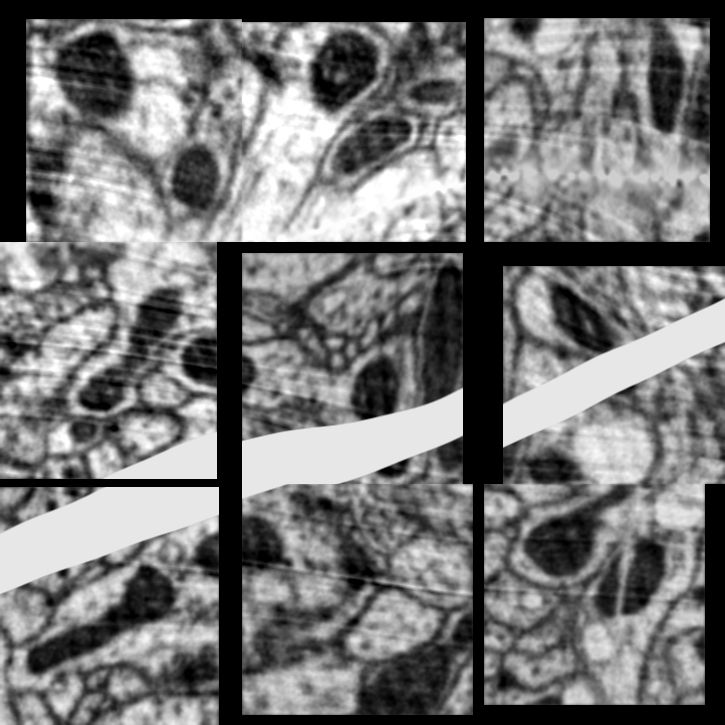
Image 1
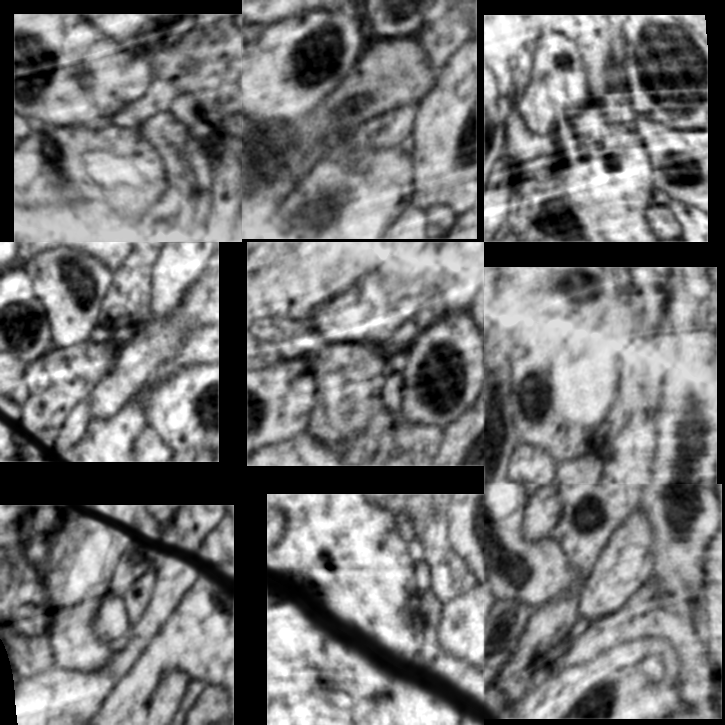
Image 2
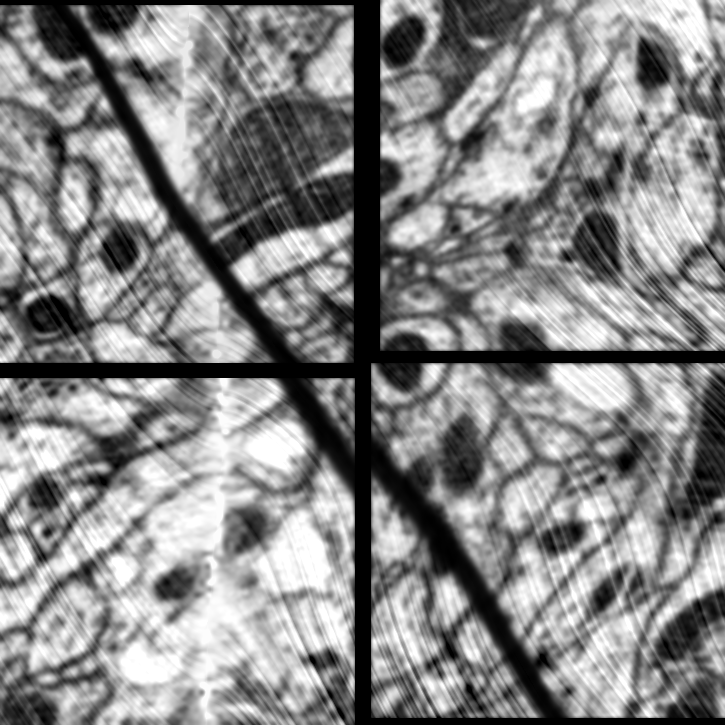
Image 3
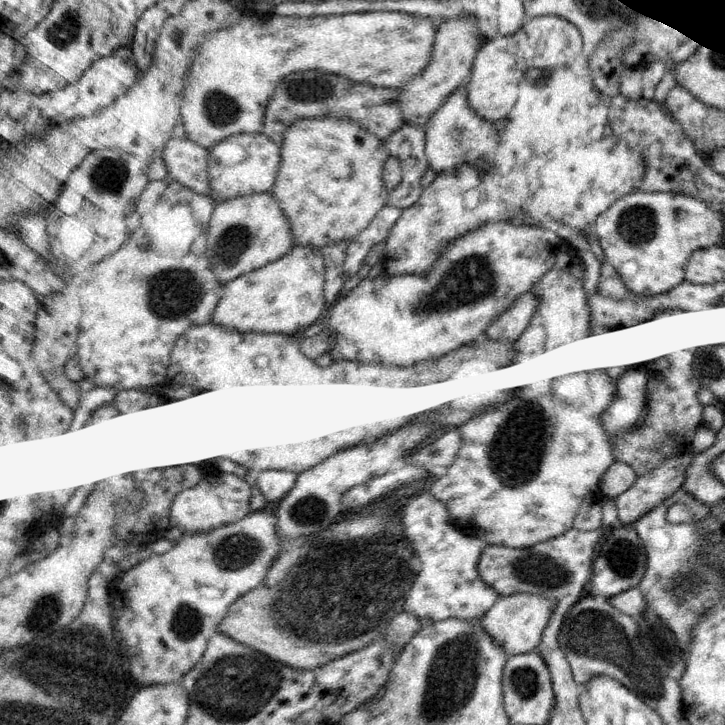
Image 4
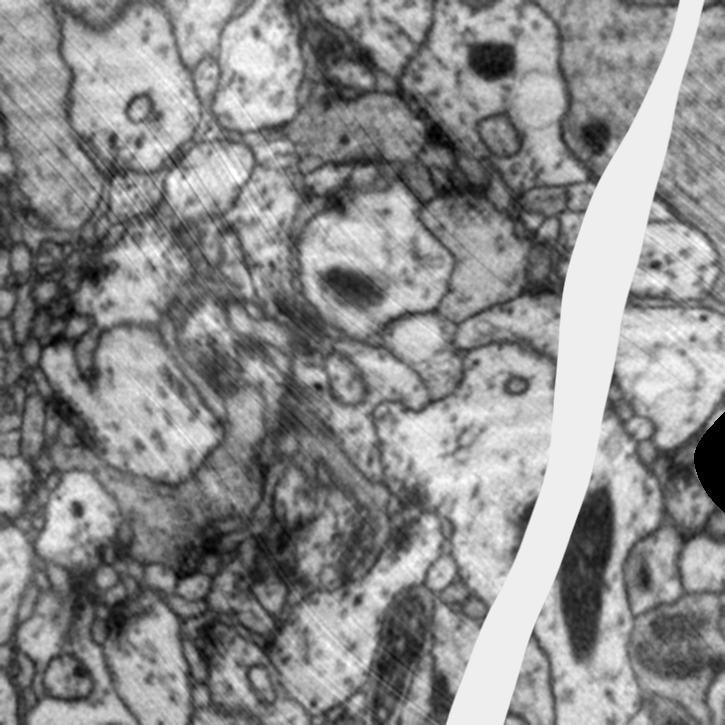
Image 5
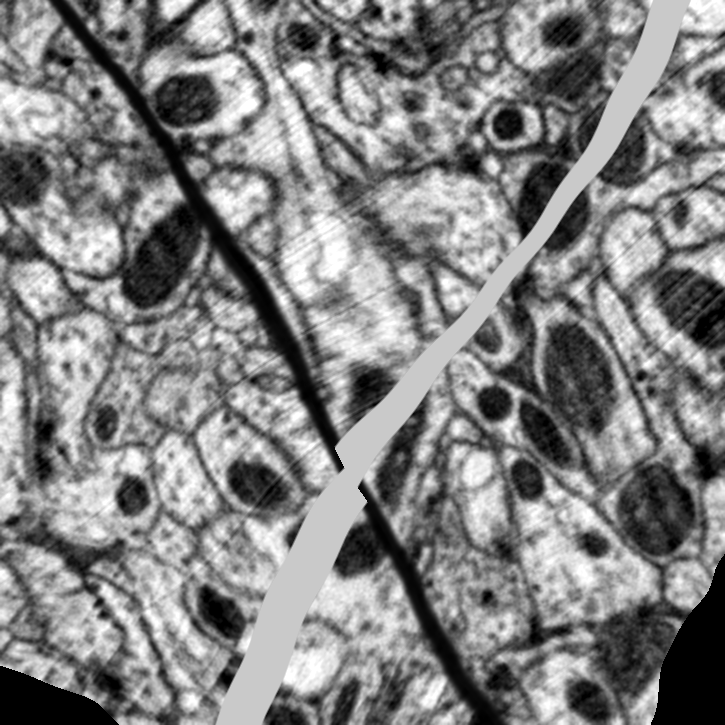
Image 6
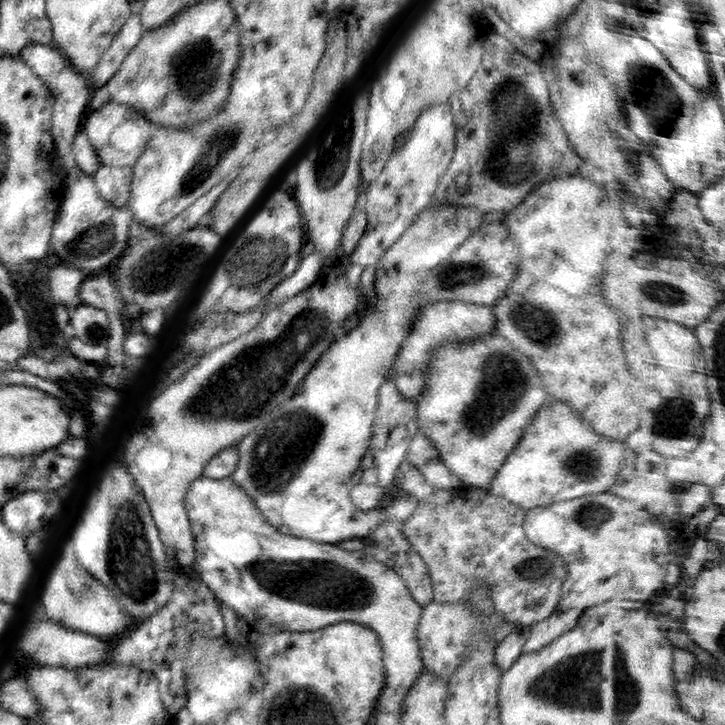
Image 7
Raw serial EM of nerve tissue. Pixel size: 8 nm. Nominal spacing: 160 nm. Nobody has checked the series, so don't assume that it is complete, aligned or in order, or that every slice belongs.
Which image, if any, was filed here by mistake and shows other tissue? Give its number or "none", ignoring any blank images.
5

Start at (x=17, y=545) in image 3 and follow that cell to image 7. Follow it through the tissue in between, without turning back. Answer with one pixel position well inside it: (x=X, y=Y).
(x=70, y=595)

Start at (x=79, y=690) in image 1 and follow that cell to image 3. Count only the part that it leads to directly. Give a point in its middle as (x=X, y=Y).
(x=66, y=629)

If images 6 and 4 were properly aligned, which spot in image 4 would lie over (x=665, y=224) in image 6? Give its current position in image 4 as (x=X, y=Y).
(x=511, y=668)

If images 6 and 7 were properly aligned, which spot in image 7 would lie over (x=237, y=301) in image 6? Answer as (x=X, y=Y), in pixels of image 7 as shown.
(x=337, y=503)

